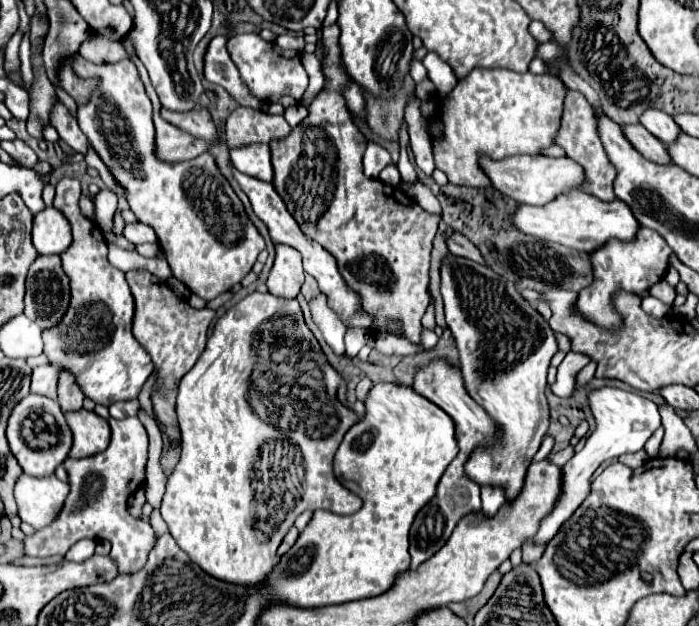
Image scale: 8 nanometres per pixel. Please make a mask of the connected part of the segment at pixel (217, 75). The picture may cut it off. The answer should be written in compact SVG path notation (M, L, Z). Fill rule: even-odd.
M215 36L207 48L205 54L205 78L209 82L215 82L227 90L227 94L241 106L261 108L261 102L251 94L251 90L243 84L237 66L229 58L229 52L225 48L225 38Z

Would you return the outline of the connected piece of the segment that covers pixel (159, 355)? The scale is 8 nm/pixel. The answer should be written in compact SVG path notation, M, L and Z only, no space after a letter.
M129 270L125 272L127 284L133 292L135 300L135 314L131 322L133 336L137 342L149 352L153 360L153 372L157 374L155 386L151 388L151 402L157 416L157 424L163 434L169 438L169 450L161 454L159 464L165 470L165 476L169 476L179 462L179 422L175 414L175 398L177 398L177 384L183 374L187 374L193 368L193 362L201 354L207 342L207 328L215 316L215 310L205 308L191 308L185 298L179 298L165 282L161 282L157 276L153 276L147 270Z

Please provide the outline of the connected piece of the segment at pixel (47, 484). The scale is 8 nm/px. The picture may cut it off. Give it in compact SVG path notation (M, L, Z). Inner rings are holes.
M21 474L15 484L15 502L19 518L31 524L35 530L47 526L57 516L69 494L69 484L61 482L55 474L35 478Z

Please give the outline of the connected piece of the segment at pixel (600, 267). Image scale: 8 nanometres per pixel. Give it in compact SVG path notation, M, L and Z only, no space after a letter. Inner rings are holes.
M649 228L637 230L635 238L629 242L619 242L617 238L611 238L601 248L591 252L593 282L589 288L579 292L577 310L581 314L585 314L585 318L589 318L591 322L597 322L597 326L603 326L607 330L617 330L621 326L621 318L613 310L611 294L617 290L625 290L625 292L633 292L633 294L649 290L667 272L671 252L673 250L667 246L667 242Z

